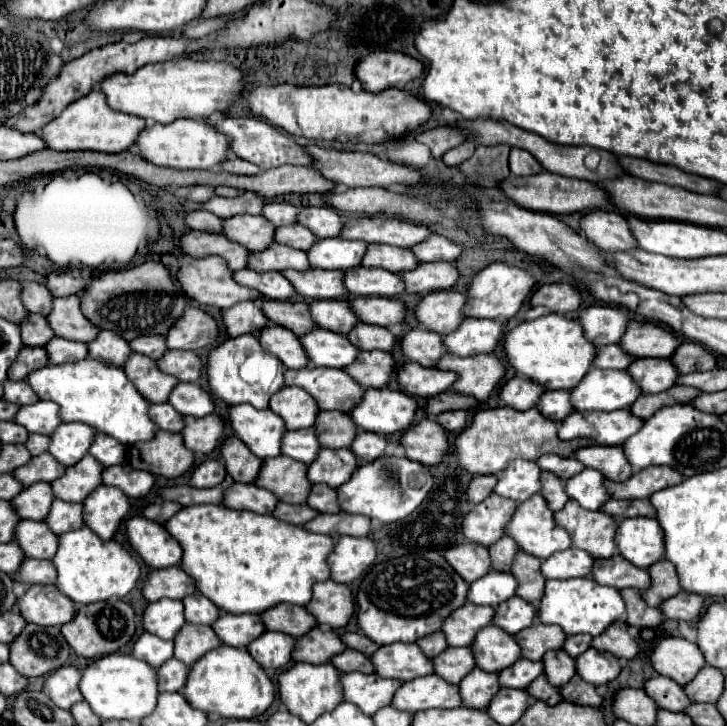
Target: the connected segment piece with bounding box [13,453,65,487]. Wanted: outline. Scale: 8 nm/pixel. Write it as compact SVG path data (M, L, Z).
M41 453L37 457L31 457L27 465L15 469L13 477L27 487L37 481L51 483L55 481L55 477L61 477L61 473L65 473L65 467L59 465L59 461L55 461L49 453Z

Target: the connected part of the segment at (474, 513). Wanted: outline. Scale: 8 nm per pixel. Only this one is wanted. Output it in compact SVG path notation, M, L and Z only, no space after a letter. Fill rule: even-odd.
M491 493L487 501L477 503L463 517L461 527L465 539L489 547L491 543L503 537L503 525L507 525L511 513L515 513L515 503Z

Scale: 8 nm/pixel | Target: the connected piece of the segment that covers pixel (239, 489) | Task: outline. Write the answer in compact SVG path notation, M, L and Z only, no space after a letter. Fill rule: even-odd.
M233 483L223 493L221 505L229 509L247 509L253 513L271 513L277 505L277 497L271 491L261 489L257 485Z

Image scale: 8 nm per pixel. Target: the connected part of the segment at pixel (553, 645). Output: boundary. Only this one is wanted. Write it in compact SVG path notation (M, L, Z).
M533 623L531 627L521 629L513 637L521 647L521 657L525 657L529 661L541 661L545 651L561 649L567 635L557 625Z

